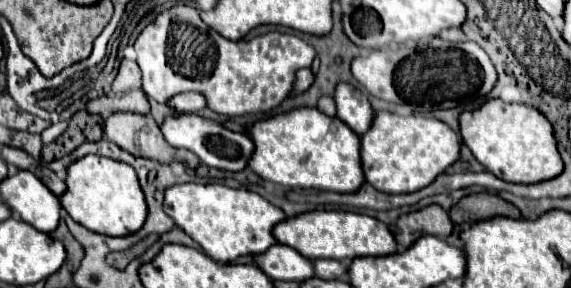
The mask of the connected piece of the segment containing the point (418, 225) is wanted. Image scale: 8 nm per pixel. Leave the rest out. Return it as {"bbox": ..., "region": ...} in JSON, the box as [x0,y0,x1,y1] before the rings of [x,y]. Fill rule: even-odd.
{"bbox":[391,204,453,252],"region":[[[433,204],[419,212],[399,216],[399,220],[391,226],[391,232],[395,234],[399,252],[403,252],[411,246],[411,242],[415,242],[415,238],[421,238],[427,234],[447,238],[453,232],[453,222],[441,206]]]}

